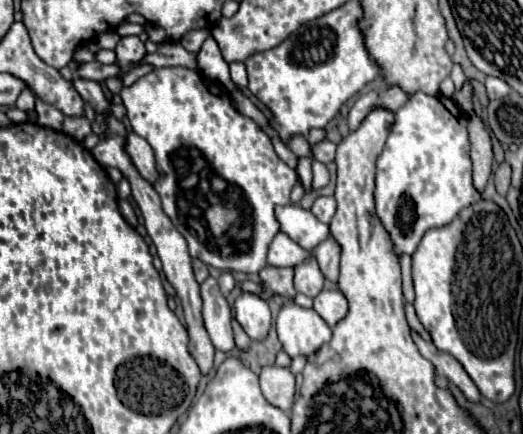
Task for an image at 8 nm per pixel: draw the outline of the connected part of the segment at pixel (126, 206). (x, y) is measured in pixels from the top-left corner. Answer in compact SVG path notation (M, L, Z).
M127 200L119 201L119 209L126 221L134 228L138 225L138 219L131 204Z

